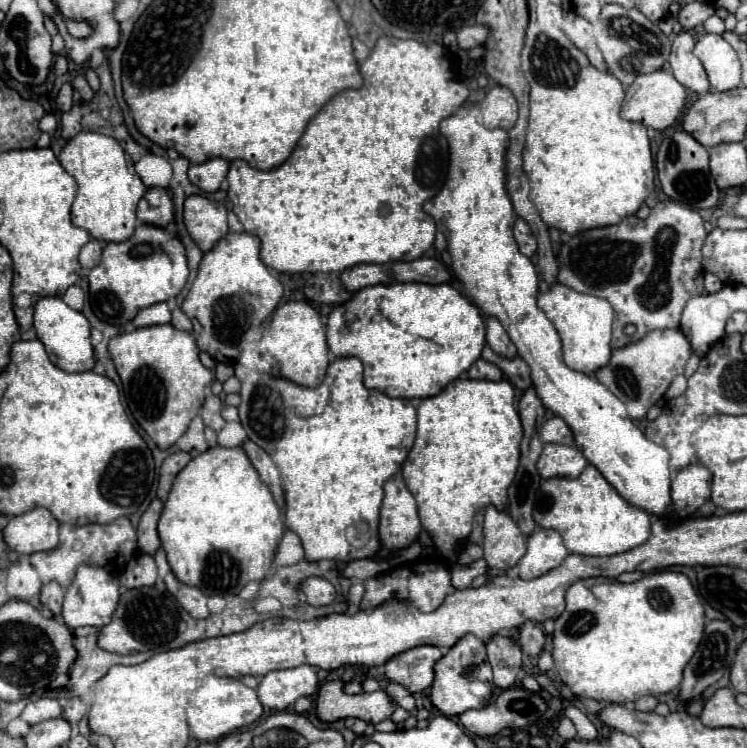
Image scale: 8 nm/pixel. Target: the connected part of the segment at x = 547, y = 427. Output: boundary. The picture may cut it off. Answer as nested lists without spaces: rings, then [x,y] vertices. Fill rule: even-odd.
[[[551,416],[545,420],[545,424],[541,426],[539,438],[541,442],[557,442],[557,444],[569,444],[569,446],[575,442],[571,428],[559,416]]]

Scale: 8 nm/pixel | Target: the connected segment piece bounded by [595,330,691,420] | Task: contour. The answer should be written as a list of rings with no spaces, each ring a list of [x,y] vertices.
[[[653,330],[635,344],[615,348],[611,352],[609,364],[599,368],[595,372],[595,378],[627,406],[627,412],[633,420],[641,420],[645,418],[647,410],[659,398],[663,398],[671,380],[679,374],[679,368],[683,374],[689,356],[691,356],[691,344],[681,330]]]

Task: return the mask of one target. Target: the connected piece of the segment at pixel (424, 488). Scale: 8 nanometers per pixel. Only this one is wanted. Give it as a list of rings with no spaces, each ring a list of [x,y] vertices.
[[[459,378],[447,384],[437,396],[425,398],[417,408],[417,438],[403,462],[403,480],[407,490],[415,496],[419,518],[423,530],[431,536],[439,556],[453,558],[445,560],[449,564],[457,562],[459,548],[467,542],[471,534],[471,522],[477,510],[485,506],[497,506],[505,510],[507,488],[515,478],[519,466],[519,444],[523,438],[521,420],[515,408],[515,390],[507,380],[471,380]]]

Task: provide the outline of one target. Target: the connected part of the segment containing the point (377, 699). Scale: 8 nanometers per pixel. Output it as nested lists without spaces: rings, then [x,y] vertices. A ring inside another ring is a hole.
[[[325,682],[317,694],[317,718],[321,722],[337,722],[343,718],[361,718],[367,724],[377,724],[395,710],[387,692],[345,694],[339,682]]]

